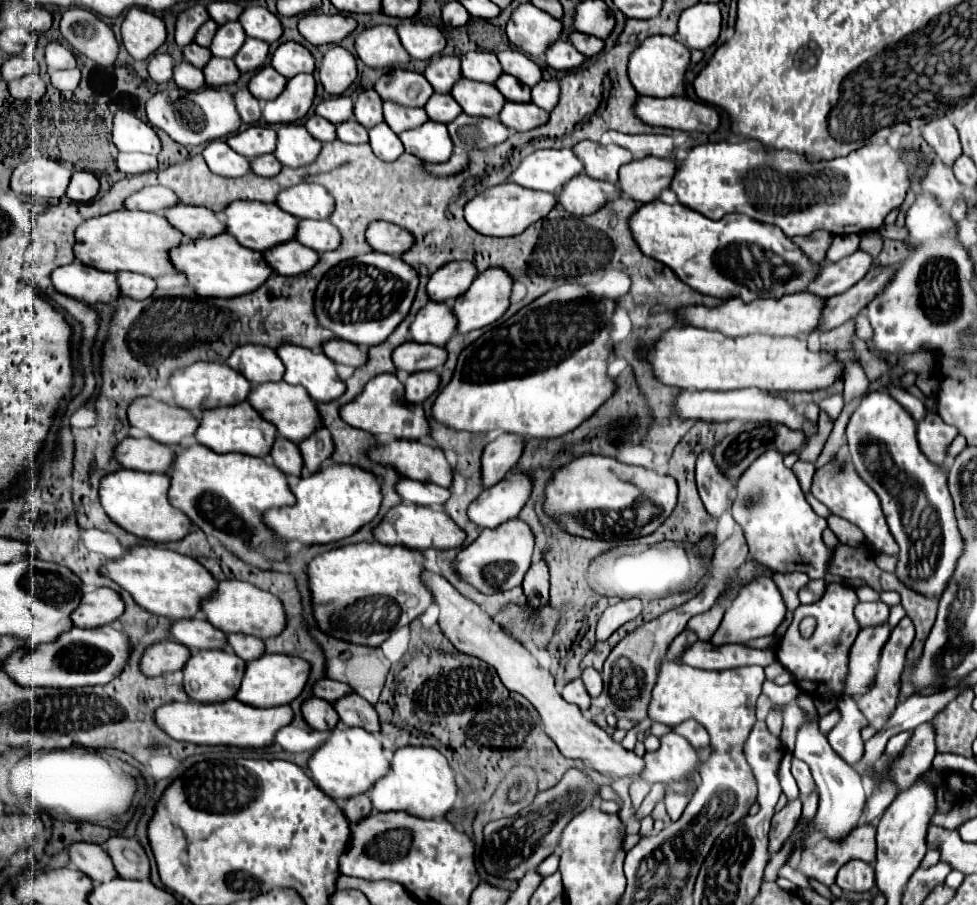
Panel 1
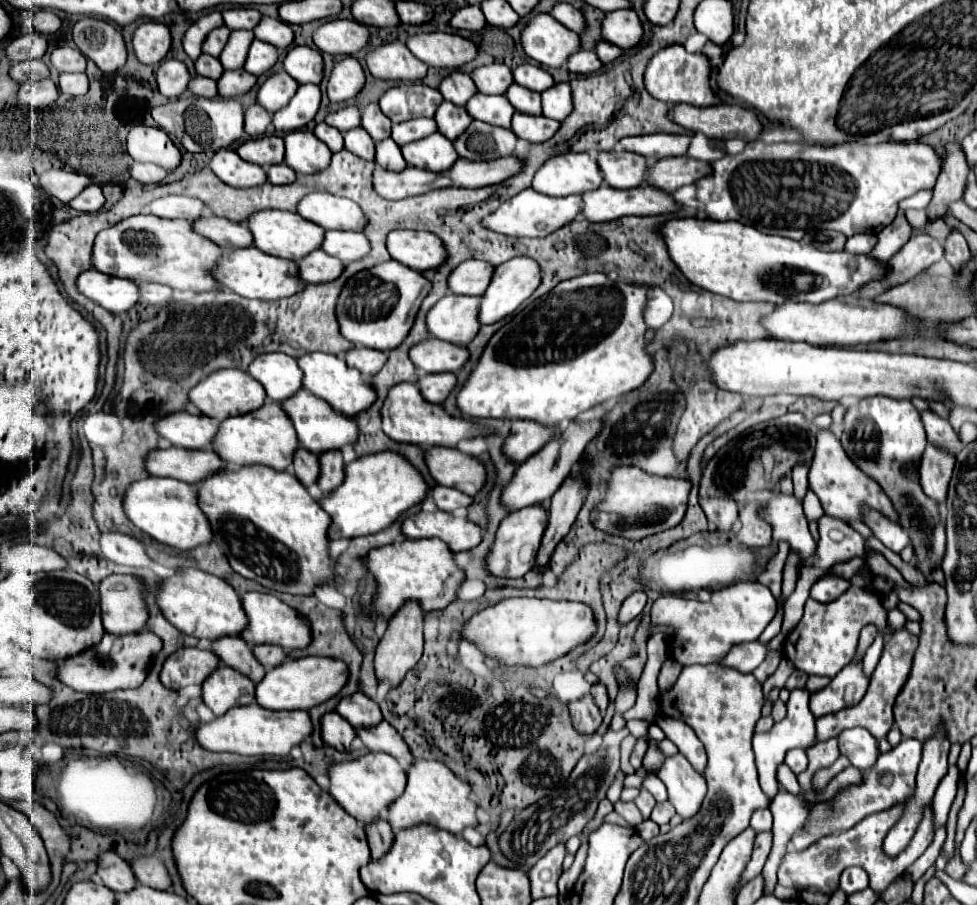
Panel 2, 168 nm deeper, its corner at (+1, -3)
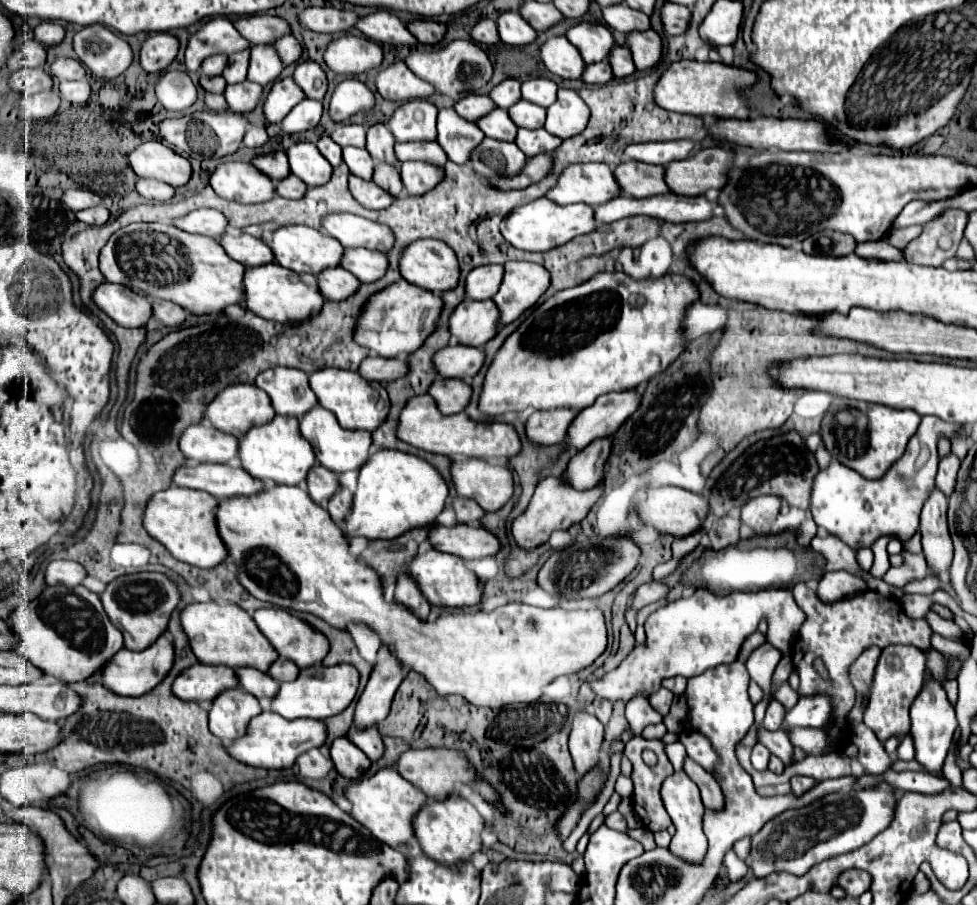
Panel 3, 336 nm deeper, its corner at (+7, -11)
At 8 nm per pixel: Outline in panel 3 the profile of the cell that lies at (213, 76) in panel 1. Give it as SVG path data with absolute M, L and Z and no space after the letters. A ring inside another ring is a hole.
M252 81L228 85L224 91L224 97L236 115L246 115L246 113L252 113L256 109L256 105L262 97L262 87L258 83L252 83Z

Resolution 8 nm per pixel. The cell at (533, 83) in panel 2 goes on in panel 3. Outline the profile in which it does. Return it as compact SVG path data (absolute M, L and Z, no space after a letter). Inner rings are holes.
M542 77L522 83L522 97L544 109L556 101L556 91L558 91L558 85L550 79L542 79Z

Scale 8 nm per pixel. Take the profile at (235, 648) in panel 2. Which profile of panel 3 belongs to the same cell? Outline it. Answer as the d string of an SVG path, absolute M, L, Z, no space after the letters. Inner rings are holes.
M242 667L236 673L238 673L238 681L240 681L242 689L252 693L258 701L264 701L264 699L270 701L278 693L280 683L276 679L272 679L268 673L262 673L252 667Z

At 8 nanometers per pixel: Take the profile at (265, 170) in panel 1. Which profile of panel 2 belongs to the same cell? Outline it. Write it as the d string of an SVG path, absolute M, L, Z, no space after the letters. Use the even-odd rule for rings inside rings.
M278 163L278 165L270 165L268 171L268 181L274 185L284 185L284 183L292 183L292 179L296 179L296 173L286 165L286 163Z

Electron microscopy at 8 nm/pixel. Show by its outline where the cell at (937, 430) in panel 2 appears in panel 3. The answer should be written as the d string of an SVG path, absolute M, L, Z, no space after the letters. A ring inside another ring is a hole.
M952 453L952 459L940 459L940 467L938 467L938 475L936 475L936 485L938 489L950 497L950 493L954 491L956 485L956 473L960 467L960 459L956 459L956 455Z

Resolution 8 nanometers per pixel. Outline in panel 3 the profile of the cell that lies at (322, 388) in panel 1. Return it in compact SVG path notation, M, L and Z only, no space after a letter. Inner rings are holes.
M322 369L310 375L310 387L314 389L318 403L332 411L338 417L338 423L344 429L356 431L356 429L364 429L364 431L374 431L376 427L380 427L382 421L386 421L388 413L390 413L390 399L386 395L384 389L378 389L378 385L362 379L358 373L354 371L344 371L344 369Z

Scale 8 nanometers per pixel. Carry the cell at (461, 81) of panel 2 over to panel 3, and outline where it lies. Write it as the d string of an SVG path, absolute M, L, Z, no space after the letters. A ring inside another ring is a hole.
M470 95L470 97L464 97L460 99L456 105L454 105L456 113L472 123L476 123L478 119L482 119L484 115L492 113L496 109L494 101L486 95Z

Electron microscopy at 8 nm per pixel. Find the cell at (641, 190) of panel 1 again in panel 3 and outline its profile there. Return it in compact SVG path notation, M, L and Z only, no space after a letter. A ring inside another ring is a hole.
M722 147L700 149L694 157L666 165L666 183L676 195L704 195L708 189L722 189L728 181L728 171L734 165L734 151Z

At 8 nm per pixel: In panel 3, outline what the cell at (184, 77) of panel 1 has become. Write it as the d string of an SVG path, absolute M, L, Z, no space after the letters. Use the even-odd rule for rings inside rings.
M206 93L206 105L216 111L216 113L226 113L228 111L228 103L224 99L224 95L214 95L214 93Z

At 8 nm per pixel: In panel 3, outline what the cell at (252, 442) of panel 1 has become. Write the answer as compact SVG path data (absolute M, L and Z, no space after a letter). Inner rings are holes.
M276 415L268 425L252 427L246 433L246 437L240 441L238 459L240 459L240 465L250 475L254 475L256 479L262 479L264 483L276 483L276 485L300 485L302 481L306 481L308 471L316 465L314 449L302 437L298 419L284 417L284 415Z

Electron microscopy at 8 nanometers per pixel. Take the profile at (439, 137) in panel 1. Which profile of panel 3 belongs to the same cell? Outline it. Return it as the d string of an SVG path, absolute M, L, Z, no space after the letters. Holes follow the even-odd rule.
M406 161L400 165L402 183L408 195L424 195L434 185L440 183L444 169L430 167L430 163L418 163L418 161Z

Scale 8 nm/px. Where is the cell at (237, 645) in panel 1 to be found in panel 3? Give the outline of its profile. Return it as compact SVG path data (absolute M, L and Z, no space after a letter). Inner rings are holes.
M280 657L278 661L274 661L272 663L272 667L270 667L270 677L274 677L276 681L280 681L280 683L284 683L284 681L294 681L296 677L298 677L298 673L300 673L300 669L292 663L292 661L288 661L288 659L284 659L284 657Z

